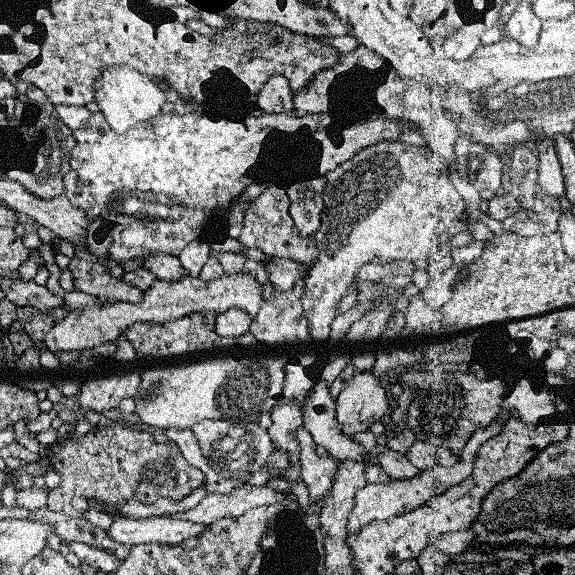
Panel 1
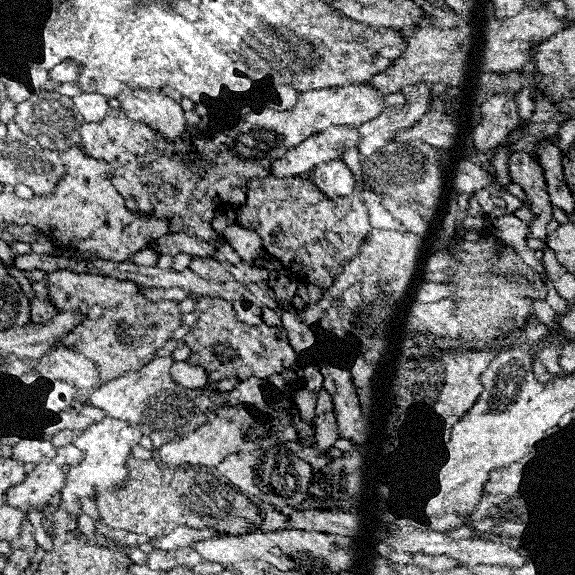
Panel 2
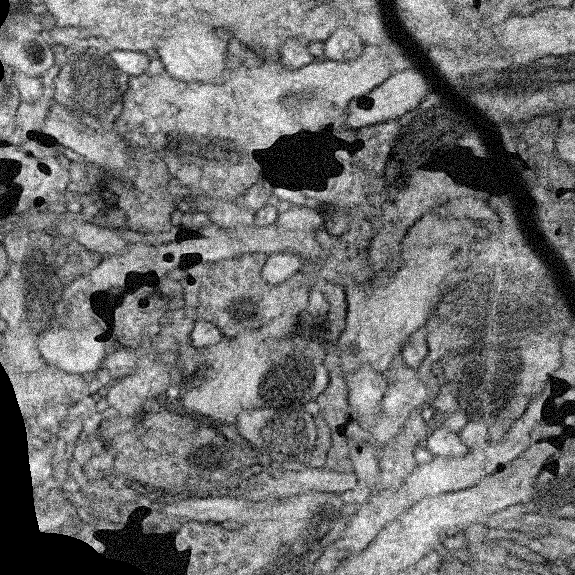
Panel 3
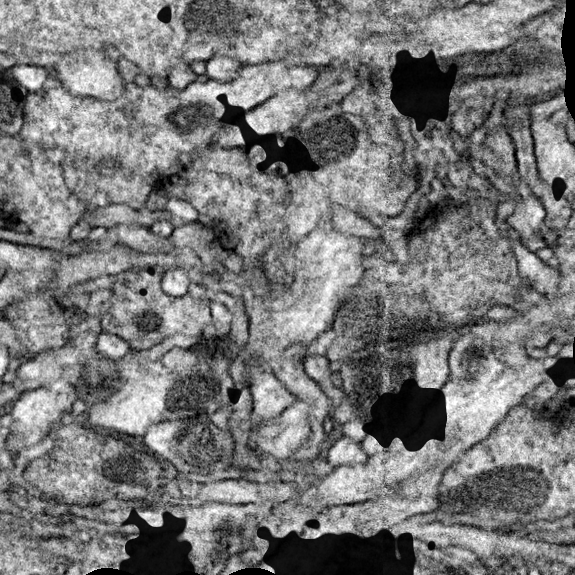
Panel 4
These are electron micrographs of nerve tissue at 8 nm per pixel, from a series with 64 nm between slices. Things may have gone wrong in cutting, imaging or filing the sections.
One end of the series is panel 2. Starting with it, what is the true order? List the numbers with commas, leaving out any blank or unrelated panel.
2, 4, 3, 1

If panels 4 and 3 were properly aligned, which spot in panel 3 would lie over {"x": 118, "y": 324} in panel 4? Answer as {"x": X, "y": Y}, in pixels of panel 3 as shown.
{"x": 215, "y": 312}

